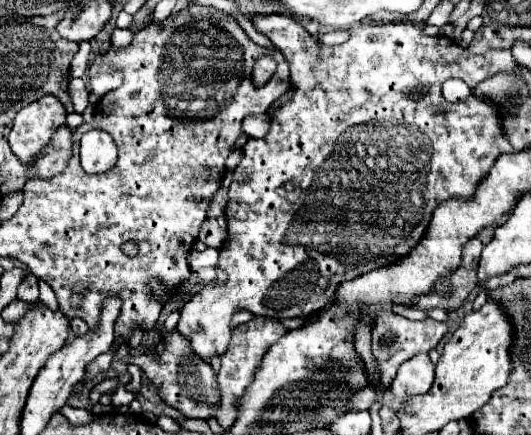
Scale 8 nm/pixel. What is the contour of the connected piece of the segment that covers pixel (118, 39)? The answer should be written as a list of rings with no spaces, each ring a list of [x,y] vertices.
[[[115,28],[113,30],[113,36],[111,36],[111,44],[115,46],[115,48],[123,48],[123,46],[129,46],[129,42],[131,42],[131,38],[133,38],[133,32],[131,32],[131,28]]]

